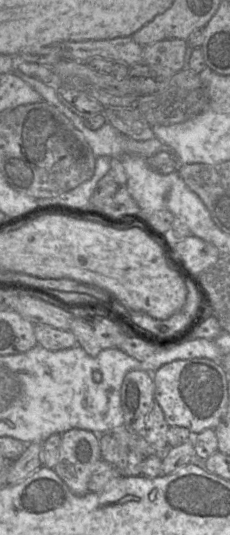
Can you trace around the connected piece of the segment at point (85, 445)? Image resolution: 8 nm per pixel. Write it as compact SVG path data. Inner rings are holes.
M71 429L61 434L59 459L53 470L77 496L89 492L92 472L102 460L98 436L83 429Z

